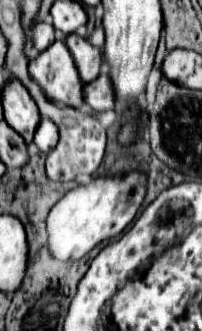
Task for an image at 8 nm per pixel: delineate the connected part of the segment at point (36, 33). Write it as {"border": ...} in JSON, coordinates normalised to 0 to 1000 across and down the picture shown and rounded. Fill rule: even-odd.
{"border":[[[193,66],[193,73],[153,79],[153,133],[163,133],[173,157],[213,157],[262,121],[272,121],[272,97],[262,97],[252,73]]]}

